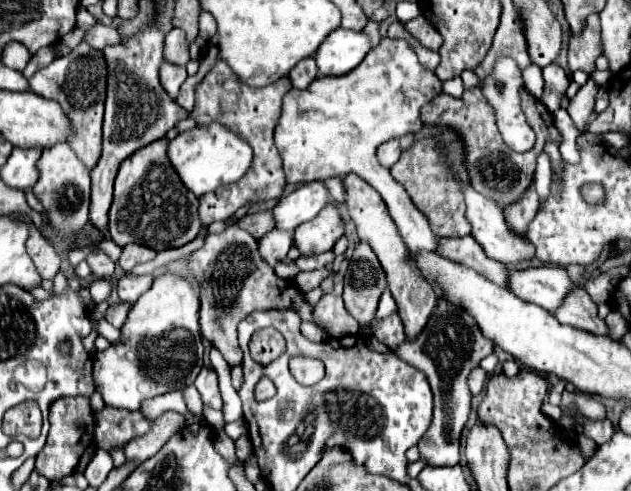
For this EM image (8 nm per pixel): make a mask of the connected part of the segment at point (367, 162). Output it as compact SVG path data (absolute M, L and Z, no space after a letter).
M381 39L377 47L373 47L367 57L349 73L339 77L317 77L315 83L307 89L291 89L283 97L283 113L279 125L275 127L275 145L283 159L287 183L299 185L309 181L325 181L331 177L345 177L349 173L357 173L365 179L387 203L387 209L393 221L399 227L399 233L409 247L411 255L419 255L423 251L437 253L439 237L431 231L429 219L411 203L405 189L391 177L389 169L379 165L377 161L377 147L393 137L417 133L423 127L421 109L429 105L441 93L441 81L433 75L431 69L423 67L417 59L417 53L405 39Z

